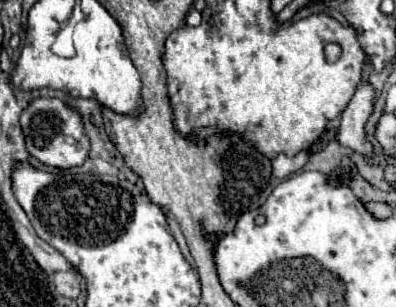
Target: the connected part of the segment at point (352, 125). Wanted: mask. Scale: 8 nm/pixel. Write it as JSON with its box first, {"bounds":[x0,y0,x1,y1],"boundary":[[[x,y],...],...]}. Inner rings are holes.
{"bounds":[336,79,376,165],"boundary":[[[362,79],[360,85],[356,87],[348,107],[342,113],[342,121],[340,121],[340,129],[338,129],[338,137],[336,137],[344,147],[350,147],[352,151],[366,157],[370,165],[376,165],[374,145],[366,139],[364,125],[366,125],[368,117],[372,115],[374,99],[376,99],[374,87]]]}

